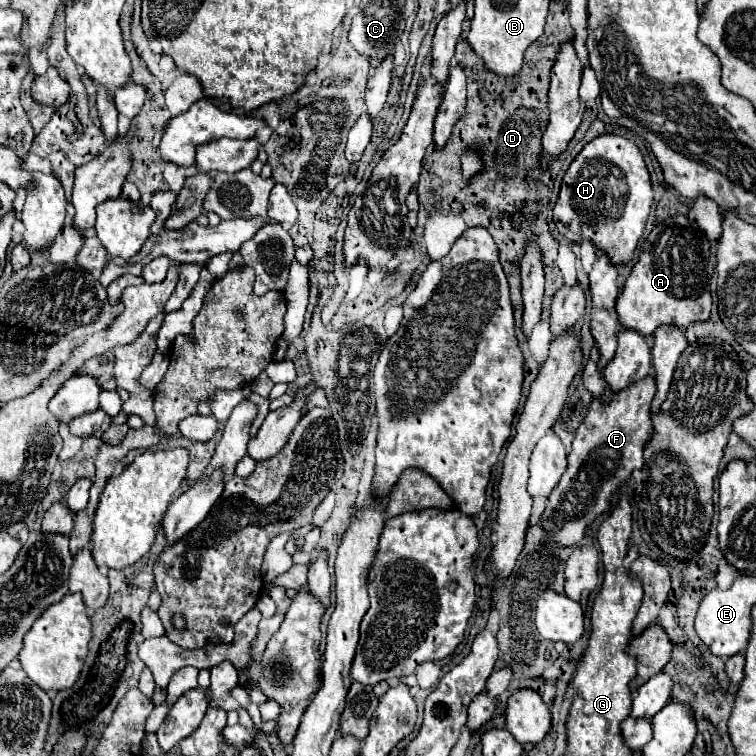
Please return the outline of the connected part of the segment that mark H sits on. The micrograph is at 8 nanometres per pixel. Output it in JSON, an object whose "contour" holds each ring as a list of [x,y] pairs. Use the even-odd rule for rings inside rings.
{"contour":[[[600,135],[584,145],[568,167],[554,205],[554,223],[570,243],[590,241],[598,257],[606,255],[612,265],[626,265],[634,259],[650,205],[650,173],[640,149],[620,135]]]}

